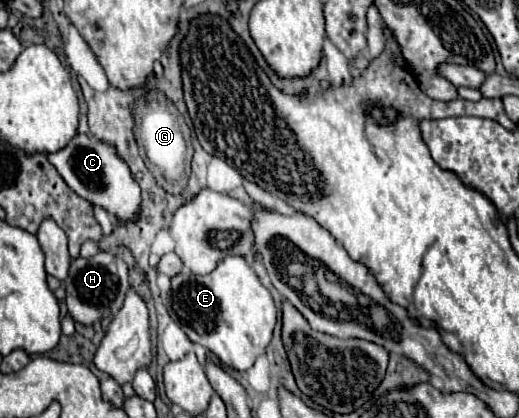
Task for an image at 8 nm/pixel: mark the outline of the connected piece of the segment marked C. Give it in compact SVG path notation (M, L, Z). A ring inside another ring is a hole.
M77 134L63 150L49 154L47 158L69 184L69 188L87 198L91 204L105 208L109 214L125 222L137 216L141 204L139 184L131 178L129 166L119 156L115 156L115 150L111 150L111 146L105 142L87 134Z

